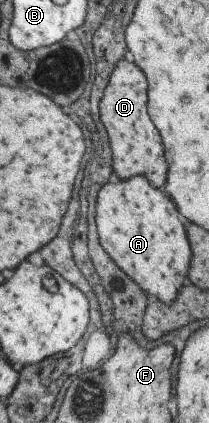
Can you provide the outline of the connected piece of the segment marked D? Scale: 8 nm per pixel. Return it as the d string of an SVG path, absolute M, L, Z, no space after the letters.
M120 60L109 77L100 105L99 114L109 135L113 155L113 172L122 179L144 175L156 189L166 183L166 159L160 133L146 113L146 75L134 62Z

